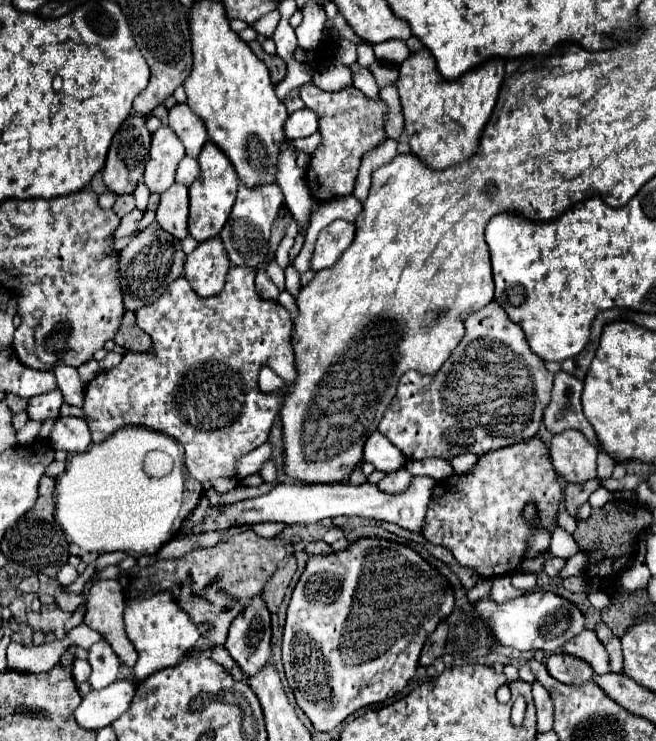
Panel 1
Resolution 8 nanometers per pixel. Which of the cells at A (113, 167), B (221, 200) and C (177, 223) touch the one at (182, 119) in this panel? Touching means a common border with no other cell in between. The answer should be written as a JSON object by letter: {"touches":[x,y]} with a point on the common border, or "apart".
{"A":"apart","B":{"touches":[202,149]},"C":"apart"}

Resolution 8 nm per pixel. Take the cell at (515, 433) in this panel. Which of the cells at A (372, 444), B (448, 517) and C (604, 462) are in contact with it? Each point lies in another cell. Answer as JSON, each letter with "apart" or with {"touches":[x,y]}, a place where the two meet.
{"A":{"touches":[393,443]},"B":{"touches":[508,445]},"C":"apart"}

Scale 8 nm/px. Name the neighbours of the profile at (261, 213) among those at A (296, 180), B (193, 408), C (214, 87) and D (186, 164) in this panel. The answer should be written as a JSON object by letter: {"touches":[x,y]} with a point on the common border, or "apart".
{"A":{"touches":[282,192]},"B":{"touches":[244,265]},"C":{"touches":[256,187]},"D":"apart"}

